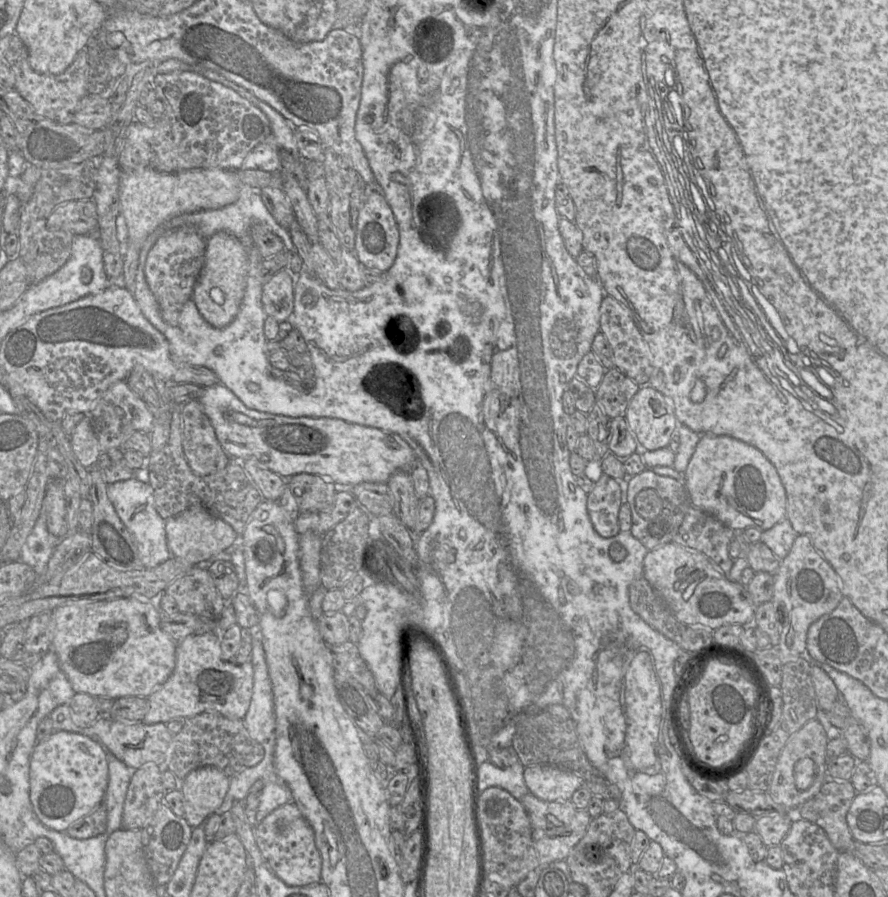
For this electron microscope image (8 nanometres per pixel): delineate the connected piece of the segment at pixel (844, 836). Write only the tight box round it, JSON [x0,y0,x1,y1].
[797,779,856,851]

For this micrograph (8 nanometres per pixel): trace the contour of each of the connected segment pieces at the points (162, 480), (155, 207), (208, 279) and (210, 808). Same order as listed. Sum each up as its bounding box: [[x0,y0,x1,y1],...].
[[145,404,262,536],[119,168,245,295],[192,232,248,328],[182,767,230,828]]

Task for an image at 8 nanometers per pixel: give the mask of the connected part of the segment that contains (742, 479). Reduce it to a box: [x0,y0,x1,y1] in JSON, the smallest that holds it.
[684,434,787,532]

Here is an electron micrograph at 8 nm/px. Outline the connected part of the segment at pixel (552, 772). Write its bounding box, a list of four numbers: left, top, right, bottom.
[524,765,585,802]

